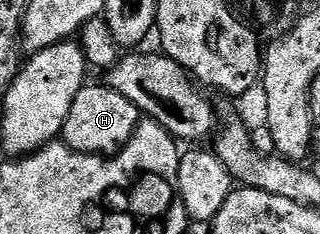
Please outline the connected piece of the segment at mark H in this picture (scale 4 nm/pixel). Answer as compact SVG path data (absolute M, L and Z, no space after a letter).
M84 86L77 94L77 98L73 98L73 106L69 110L69 118L65 118L61 140L74 152L114 154L133 138L135 127L140 119L139 108L133 106L129 98L117 94L106 86L100 86L100 88Z

